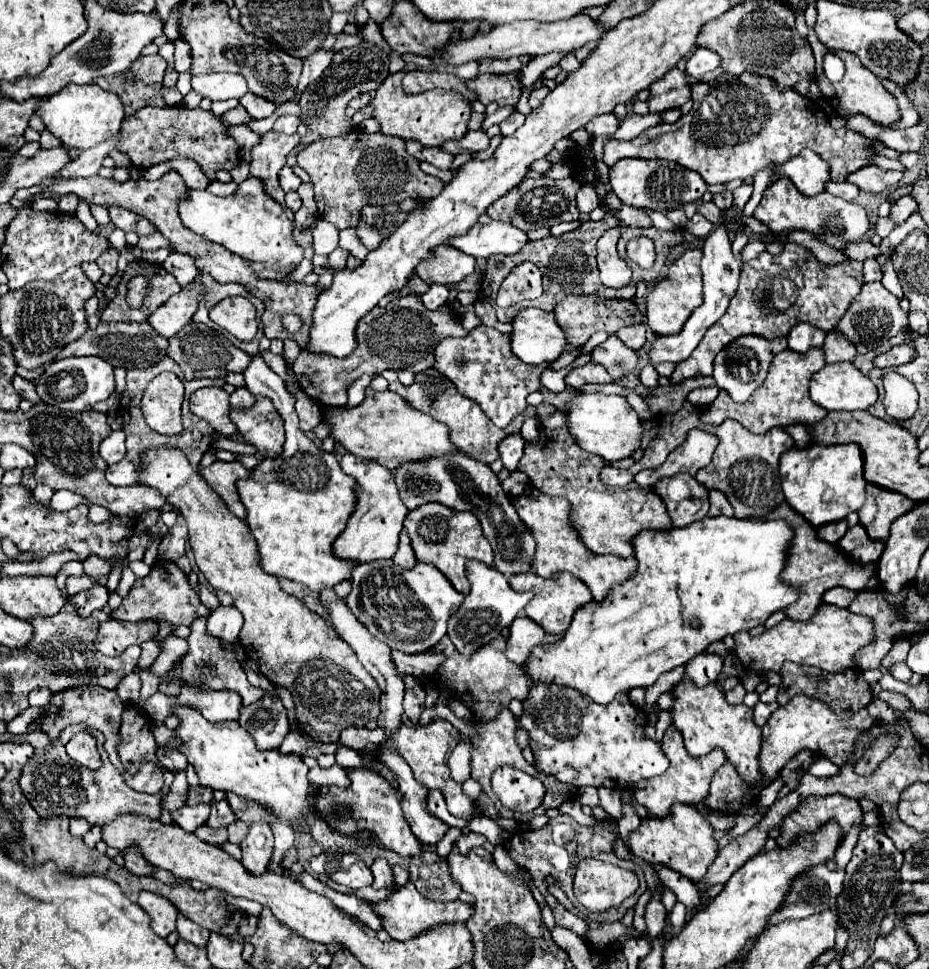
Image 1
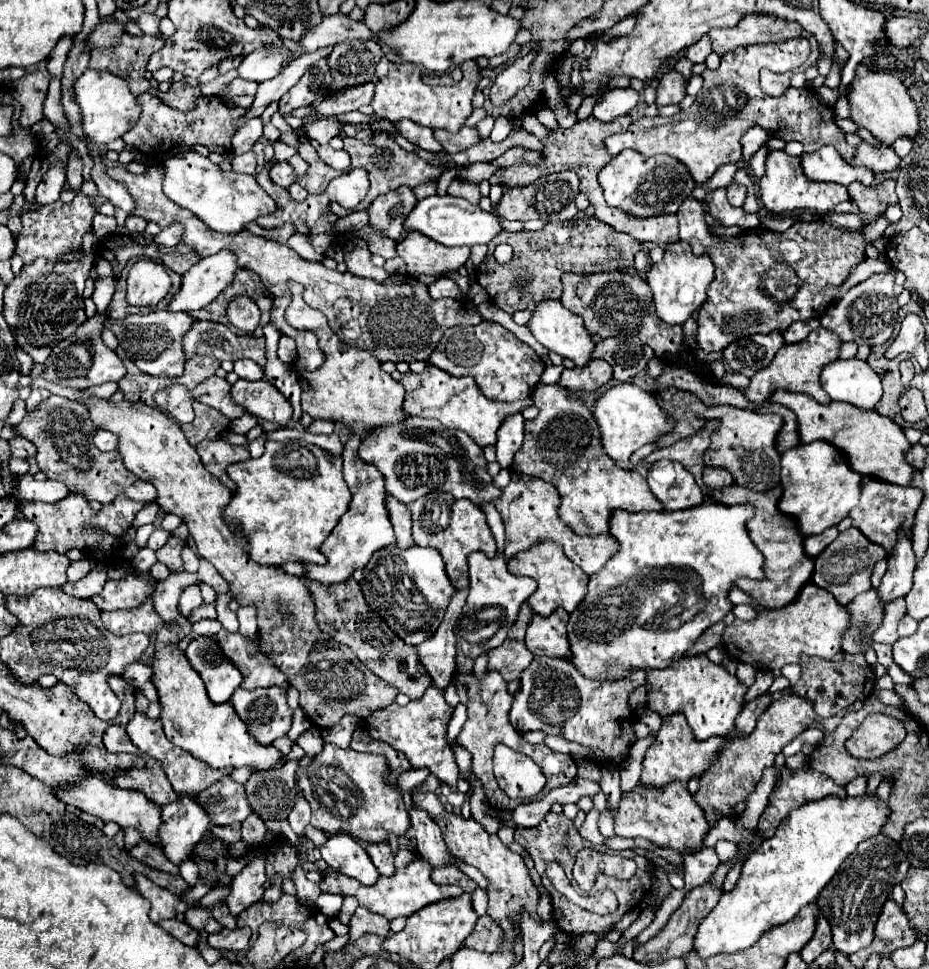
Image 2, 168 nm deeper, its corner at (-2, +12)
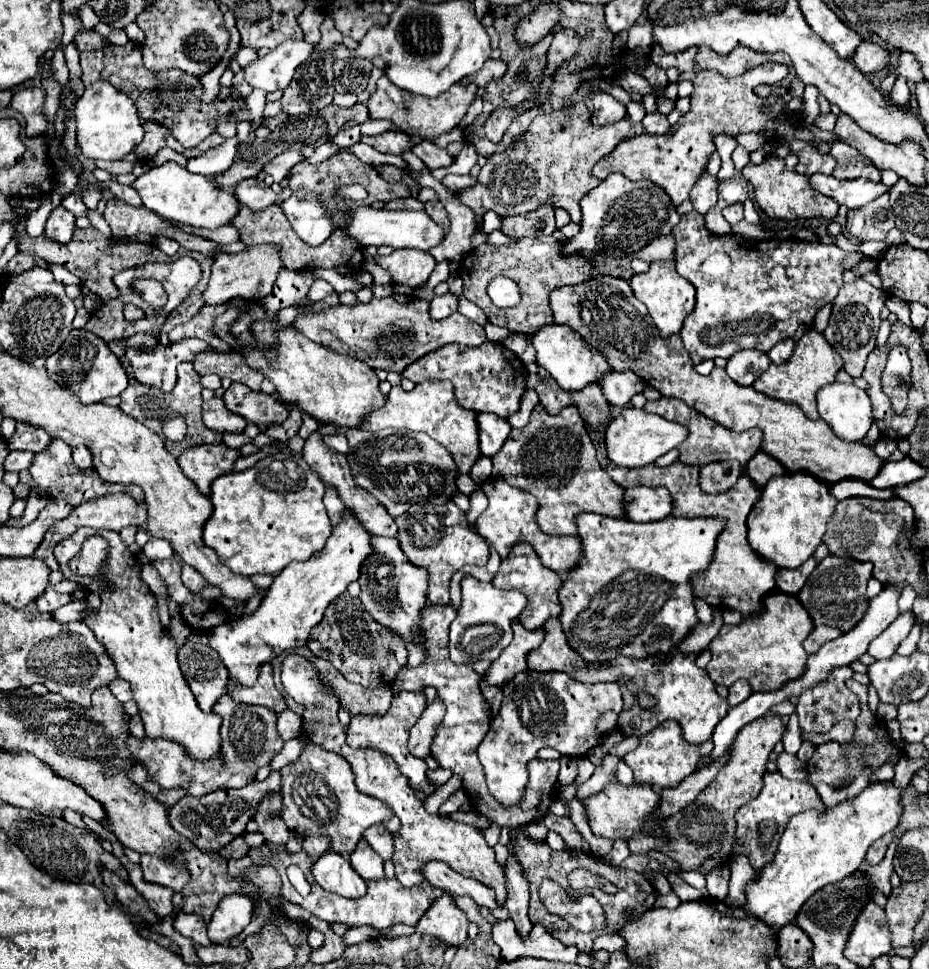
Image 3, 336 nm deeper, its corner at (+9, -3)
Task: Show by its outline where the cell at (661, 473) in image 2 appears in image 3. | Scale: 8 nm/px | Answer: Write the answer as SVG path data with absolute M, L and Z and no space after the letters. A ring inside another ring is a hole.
M633 486L625 490L625 510L633 522L655 522L673 514L673 498L663 486Z

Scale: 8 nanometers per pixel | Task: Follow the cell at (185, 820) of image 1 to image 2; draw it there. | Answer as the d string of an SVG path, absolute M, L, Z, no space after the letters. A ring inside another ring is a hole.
M182 795L178 801L162 805L162 825L158 829L158 841L174 865L192 857L194 845L206 835L210 819L200 805Z

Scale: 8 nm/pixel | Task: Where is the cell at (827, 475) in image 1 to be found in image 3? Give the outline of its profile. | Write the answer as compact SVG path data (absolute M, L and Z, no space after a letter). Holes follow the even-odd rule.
M805 470L773 476L763 488L759 504L755 504L747 518L751 548L779 568L801 566L821 544L827 522L835 514L835 504L837 500L831 496L831 486Z

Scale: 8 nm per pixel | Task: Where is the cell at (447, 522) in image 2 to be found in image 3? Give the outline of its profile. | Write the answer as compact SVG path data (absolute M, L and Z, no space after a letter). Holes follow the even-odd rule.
M453 502L439 506L439 510L425 514L405 512L395 518L399 526L399 544L409 562L427 568L429 572L429 590L427 598L431 604L449 604L449 580L463 564L483 566L489 558L489 544L471 530L465 512L459 510Z

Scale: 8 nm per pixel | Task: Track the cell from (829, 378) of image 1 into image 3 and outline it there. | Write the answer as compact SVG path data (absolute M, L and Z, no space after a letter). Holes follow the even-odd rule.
M833 382L817 392L819 416L843 440L863 440L873 424L871 402L865 390L855 384Z

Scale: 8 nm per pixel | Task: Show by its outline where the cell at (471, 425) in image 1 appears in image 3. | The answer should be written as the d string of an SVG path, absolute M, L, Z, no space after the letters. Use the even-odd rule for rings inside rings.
M447 380L441 382L423 382L417 384L411 392L405 392L401 386L391 388L387 404L369 416L363 424L363 430L379 432L383 428L407 428L429 434L433 440L443 444L451 454L461 474L469 474L473 462L481 456L479 448L479 428L477 428L477 412L467 412L455 400L453 384Z

